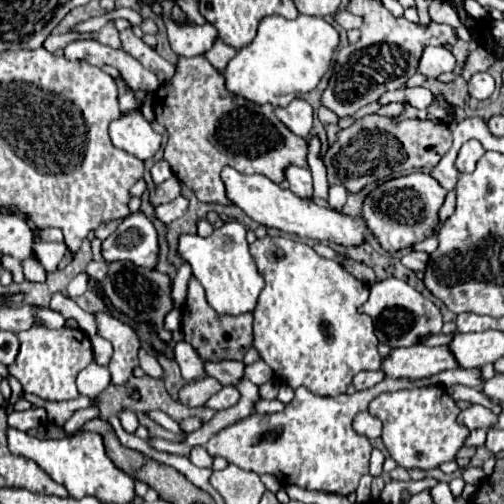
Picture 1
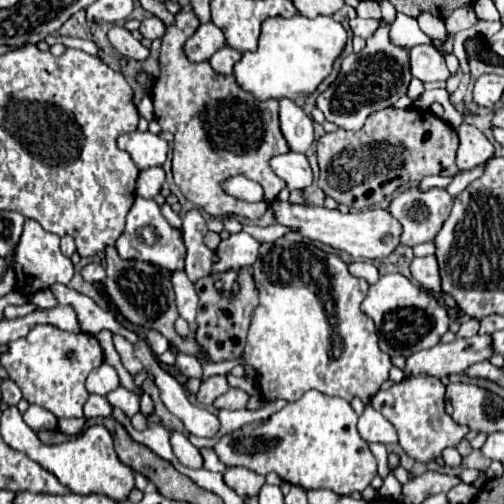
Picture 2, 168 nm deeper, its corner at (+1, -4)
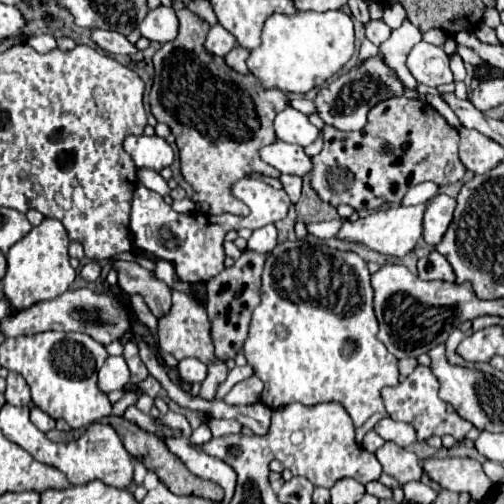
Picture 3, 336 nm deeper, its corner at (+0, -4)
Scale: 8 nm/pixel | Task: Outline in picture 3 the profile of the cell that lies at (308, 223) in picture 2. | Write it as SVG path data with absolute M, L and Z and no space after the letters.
M419 204L419 206L397 206L397 208L385 208L379 210L367 218L359 218L357 222L343 222L343 228L339 230L337 238L341 240L353 240L353 242L361 242L365 246L369 246L371 250L377 250L381 254L387 256L405 256L407 252L411 252L421 234L423 234L423 214L425 214L427 204Z

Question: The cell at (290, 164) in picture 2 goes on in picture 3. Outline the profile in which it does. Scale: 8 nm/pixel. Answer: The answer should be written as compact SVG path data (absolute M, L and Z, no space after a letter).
M273 142L259 150L261 160L277 168L281 174L295 174L305 176L311 170L311 158L303 152L301 146L287 144L287 142Z

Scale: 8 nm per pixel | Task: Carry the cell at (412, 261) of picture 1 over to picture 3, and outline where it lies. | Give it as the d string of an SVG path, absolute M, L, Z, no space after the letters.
M433 250L427 258L419 258L417 270L419 270L419 278L423 280L447 280L447 282L455 280L455 272L451 264L437 250Z

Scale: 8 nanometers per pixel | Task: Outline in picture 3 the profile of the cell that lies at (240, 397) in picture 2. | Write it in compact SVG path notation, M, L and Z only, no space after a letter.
M251 376L251 378L235 384L233 390L225 396L225 402L231 406L255 404L255 402L259 402L261 392L263 392L263 382L257 376Z

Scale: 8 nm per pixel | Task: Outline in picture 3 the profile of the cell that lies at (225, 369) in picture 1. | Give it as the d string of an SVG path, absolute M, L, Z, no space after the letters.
M113 260L113 268L119 274L119 286L127 294L141 294L157 318L161 318L171 308L169 286L157 280L151 270L127 260Z

